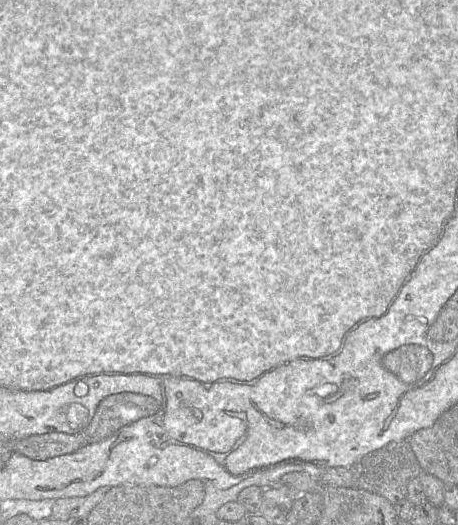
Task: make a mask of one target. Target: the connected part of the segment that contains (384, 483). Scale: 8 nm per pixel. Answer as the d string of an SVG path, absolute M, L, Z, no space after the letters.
M408 440L390 442L363 456L350 469L354 475L354 487L380 495L393 505L407 499L409 482L422 472Z

